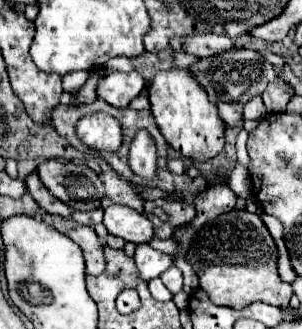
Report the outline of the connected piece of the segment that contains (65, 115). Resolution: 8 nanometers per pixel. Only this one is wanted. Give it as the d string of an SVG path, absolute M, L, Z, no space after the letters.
M57 105L53 109L53 117L51 117L53 127L57 129L57 133L61 137L65 137L75 149L81 151L81 141L75 135L75 125L77 125L77 109L71 105Z

